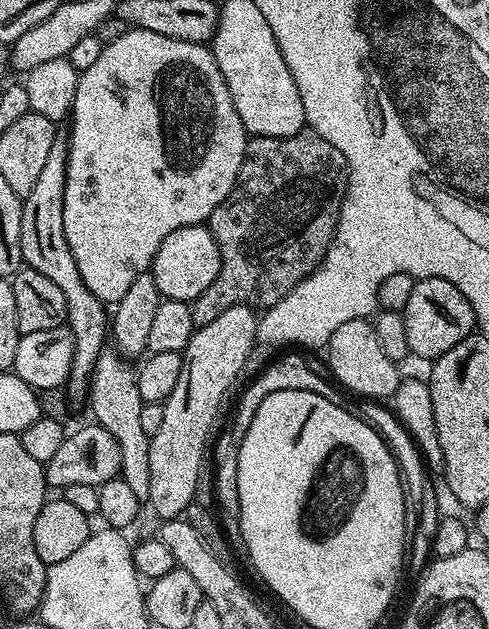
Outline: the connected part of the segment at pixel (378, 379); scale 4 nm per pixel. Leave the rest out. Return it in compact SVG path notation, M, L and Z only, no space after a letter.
M368 319L352 320L351 322L343 322L343 326L339 326L339 330L335 330L335 334L331 334L327 345L327 353L329 352L329 368L333 371L332 379L342 384L349 392L354 392L357 396L370 396L373 400L381 400L384 398L392 398L397 392L397 388L401 385L403 373L400 372L398 361L387 358L387 354L383 354L383 346L379 346L379 338L375 338L375 330L372 323Z

